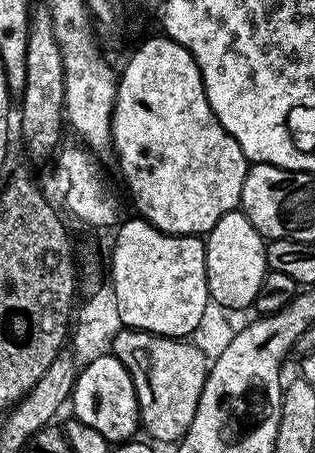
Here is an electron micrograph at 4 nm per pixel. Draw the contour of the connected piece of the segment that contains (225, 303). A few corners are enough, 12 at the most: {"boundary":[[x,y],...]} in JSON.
{"boundary":[[228,212],[204,237],[212,303],[248,309],[267,271],[264,236]]}

